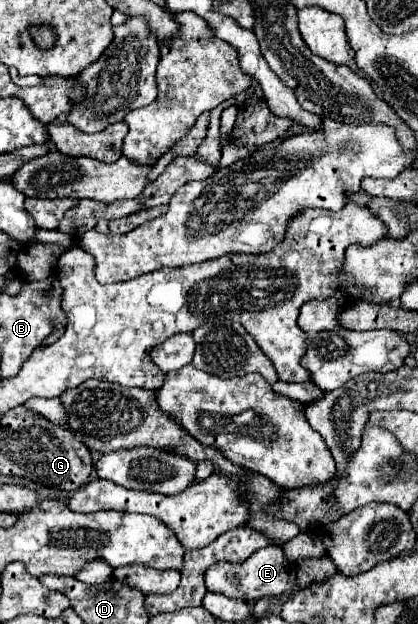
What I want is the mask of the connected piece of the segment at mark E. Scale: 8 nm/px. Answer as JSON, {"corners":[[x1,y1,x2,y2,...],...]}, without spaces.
{"corners":[[261,548,253,552,251,558,247,558,241,564,235,562,217,562,209,566,205,572,205,586,209,592,223,594,227,598,237,598,237,600,259,600,263,596,277,596,287,590,291,590,297,584,297,570,291,562,285,560,281,548]]}

